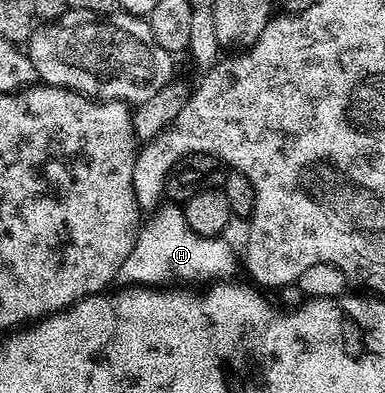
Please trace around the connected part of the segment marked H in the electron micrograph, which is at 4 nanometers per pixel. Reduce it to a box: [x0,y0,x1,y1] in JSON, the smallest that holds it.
[117,202,234,286]

